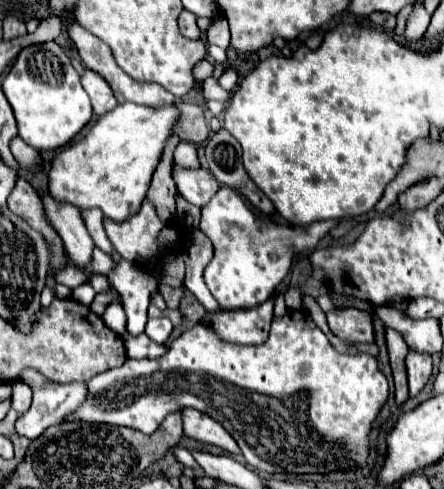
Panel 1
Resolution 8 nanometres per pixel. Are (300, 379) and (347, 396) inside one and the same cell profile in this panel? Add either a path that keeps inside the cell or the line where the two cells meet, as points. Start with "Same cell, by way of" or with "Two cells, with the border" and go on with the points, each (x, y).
Same cell, by way of (347, 392)

